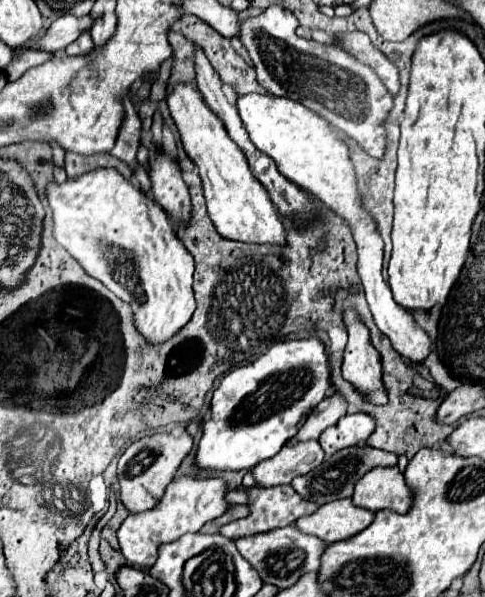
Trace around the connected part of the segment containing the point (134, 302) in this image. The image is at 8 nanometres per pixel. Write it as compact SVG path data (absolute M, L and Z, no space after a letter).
M94 169L78 177L68 177L62 185L54 179L46 187L46 199L54 213L54 239L84 267L88 275L102 281L122 301L128 301L134 311L136 329L152 343L166 341L188 323L194 313L194 255L176 237L168 213L146 195L140 185L126 179L118 169Z

